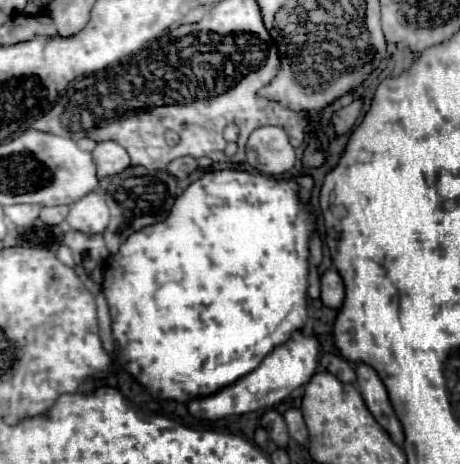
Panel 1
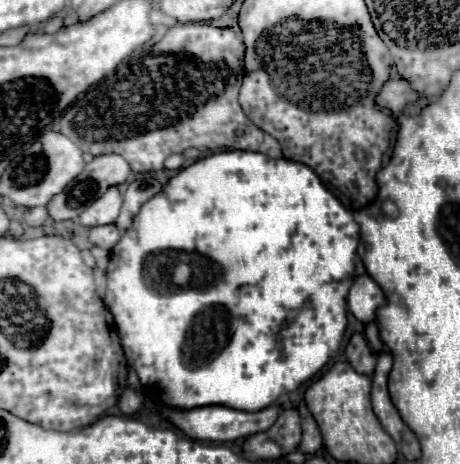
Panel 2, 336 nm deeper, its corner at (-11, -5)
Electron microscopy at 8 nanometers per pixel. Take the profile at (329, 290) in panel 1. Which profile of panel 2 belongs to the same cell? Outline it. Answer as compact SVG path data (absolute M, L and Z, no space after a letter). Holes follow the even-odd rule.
M358 276L348 294L348 308L350 312L364 324L374 322L376 310L386 304L386 296L382 288L368 276Z

